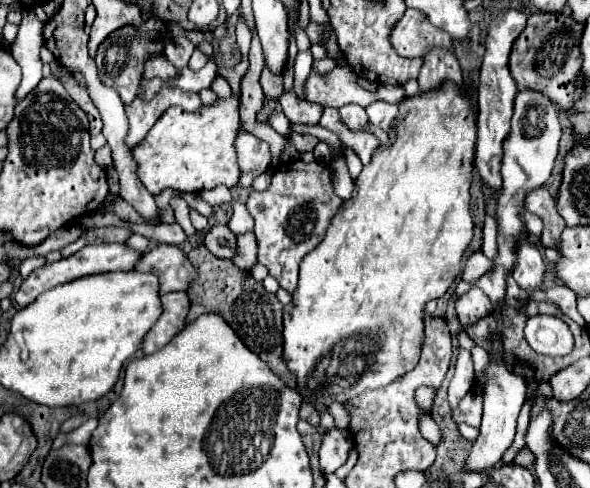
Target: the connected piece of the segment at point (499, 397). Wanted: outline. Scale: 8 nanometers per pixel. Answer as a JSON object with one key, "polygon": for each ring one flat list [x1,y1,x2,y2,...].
{"polygon":[[493,342,489,348,489,362,481,374,477,374,479,380,483,380,483,418,481,418,481,434,477,442,473,444,465,464,467,470,483,470,487,466,493,466,501,460,503,452,511,446,515,436,515,420,521,412,521,406,527,396,527,382,519,374,513,374,507,370,503,358,501,358,501,344]]}

